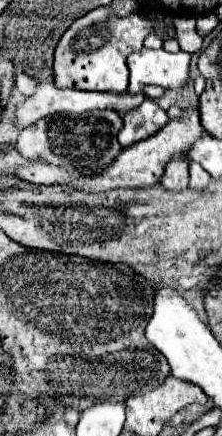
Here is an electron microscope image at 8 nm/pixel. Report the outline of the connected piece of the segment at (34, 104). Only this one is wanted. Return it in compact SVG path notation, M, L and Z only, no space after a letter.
M46 81L38 83L36 87L36 93L32 97L28 97L20 107L18 107L18 113L16 113L16 125L20 129L36 123L38 119L42 117L48 117L48 115L54 115L54 113L84 113L84 111L94 111L94 109L116 109L120 115L136 109L146 97L140 93L140 95L132 95L130 91L124 91L120 95L116 93L104 93L104 91L76 91L76 89L58 89Z

